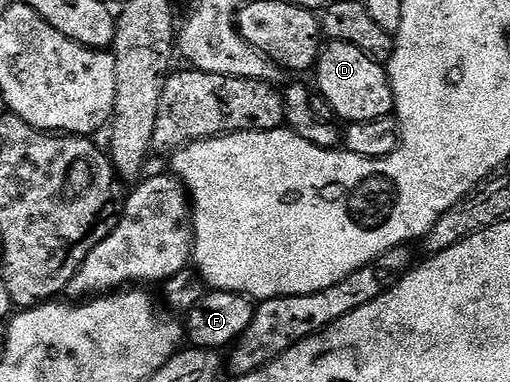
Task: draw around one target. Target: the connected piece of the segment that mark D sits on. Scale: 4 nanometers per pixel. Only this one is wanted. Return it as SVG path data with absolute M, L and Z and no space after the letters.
M330 42L318 56L318 90L326 102L343 118L343 123L367 122L391 117L395 113L394 90L390 86L387 67L377 58L369 58L364 51L347 42Z

